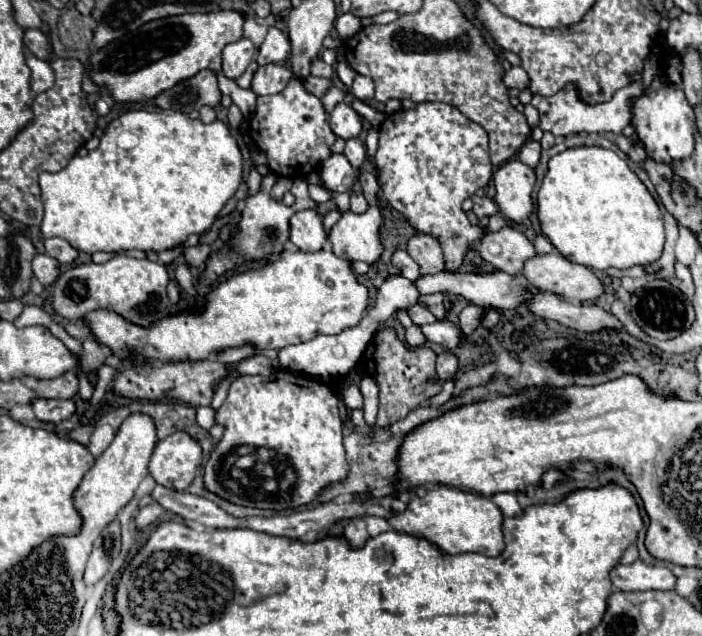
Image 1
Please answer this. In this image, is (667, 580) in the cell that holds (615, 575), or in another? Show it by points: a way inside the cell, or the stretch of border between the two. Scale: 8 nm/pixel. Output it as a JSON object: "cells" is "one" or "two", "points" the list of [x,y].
{"cells":"one","points":[[617,581],[666,582]]}

